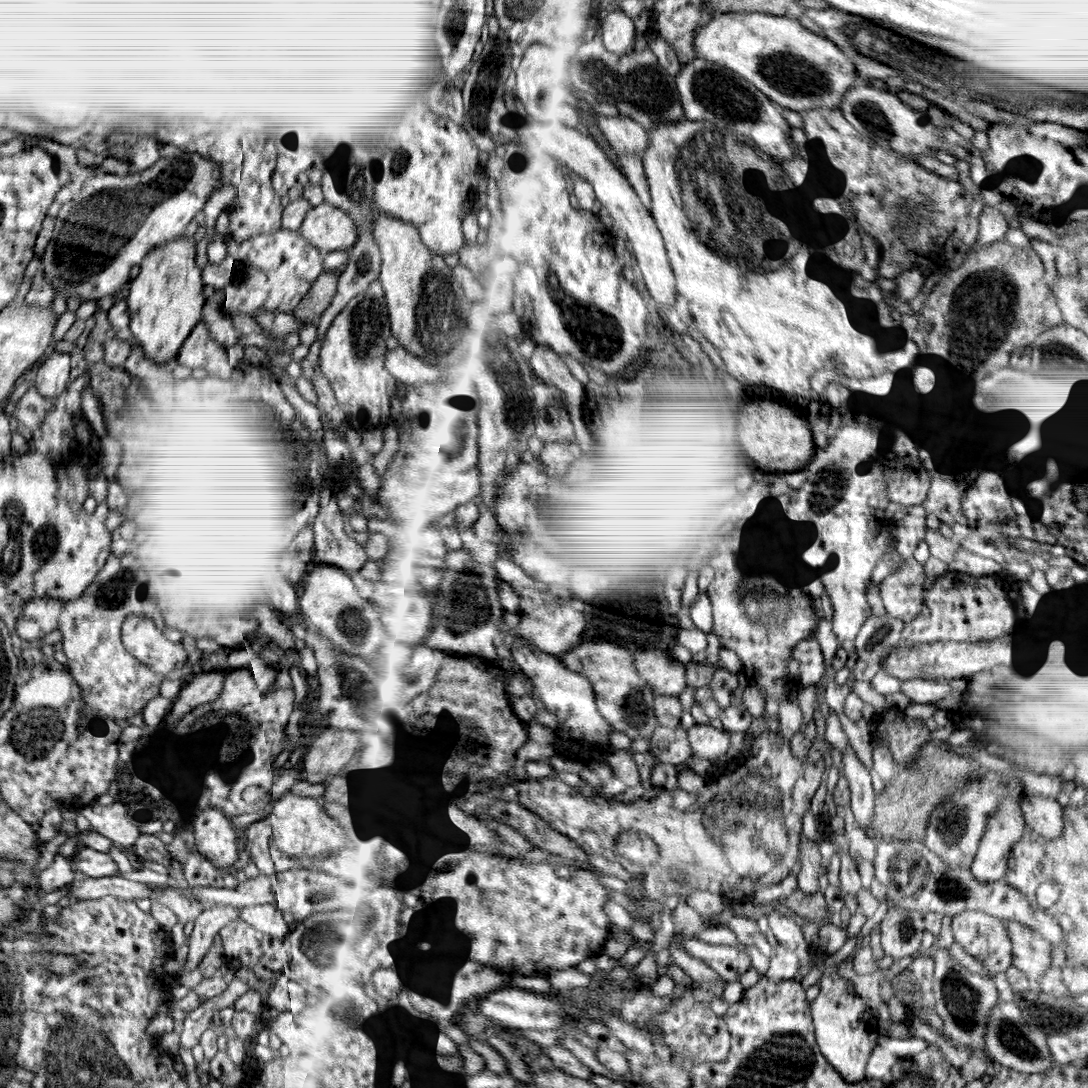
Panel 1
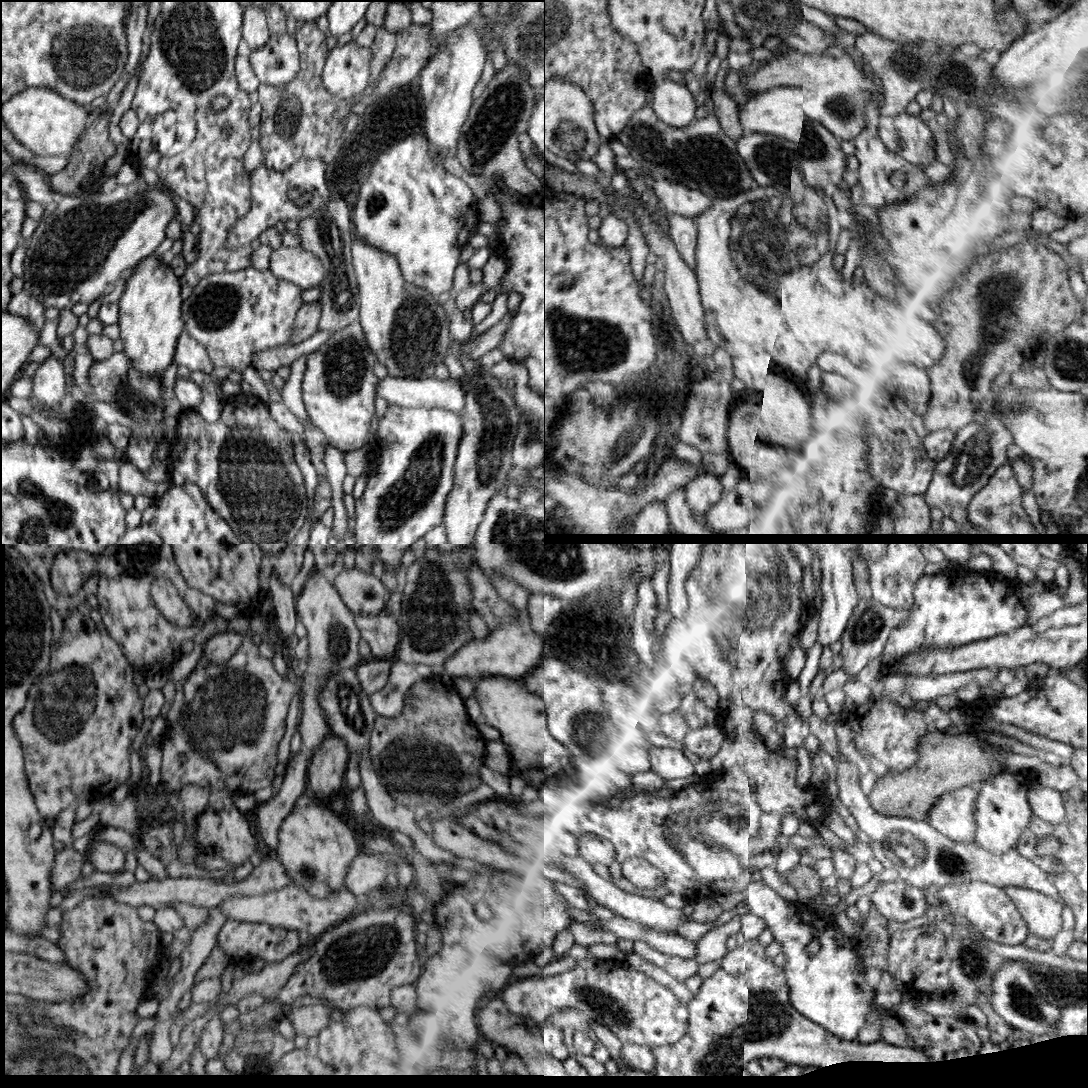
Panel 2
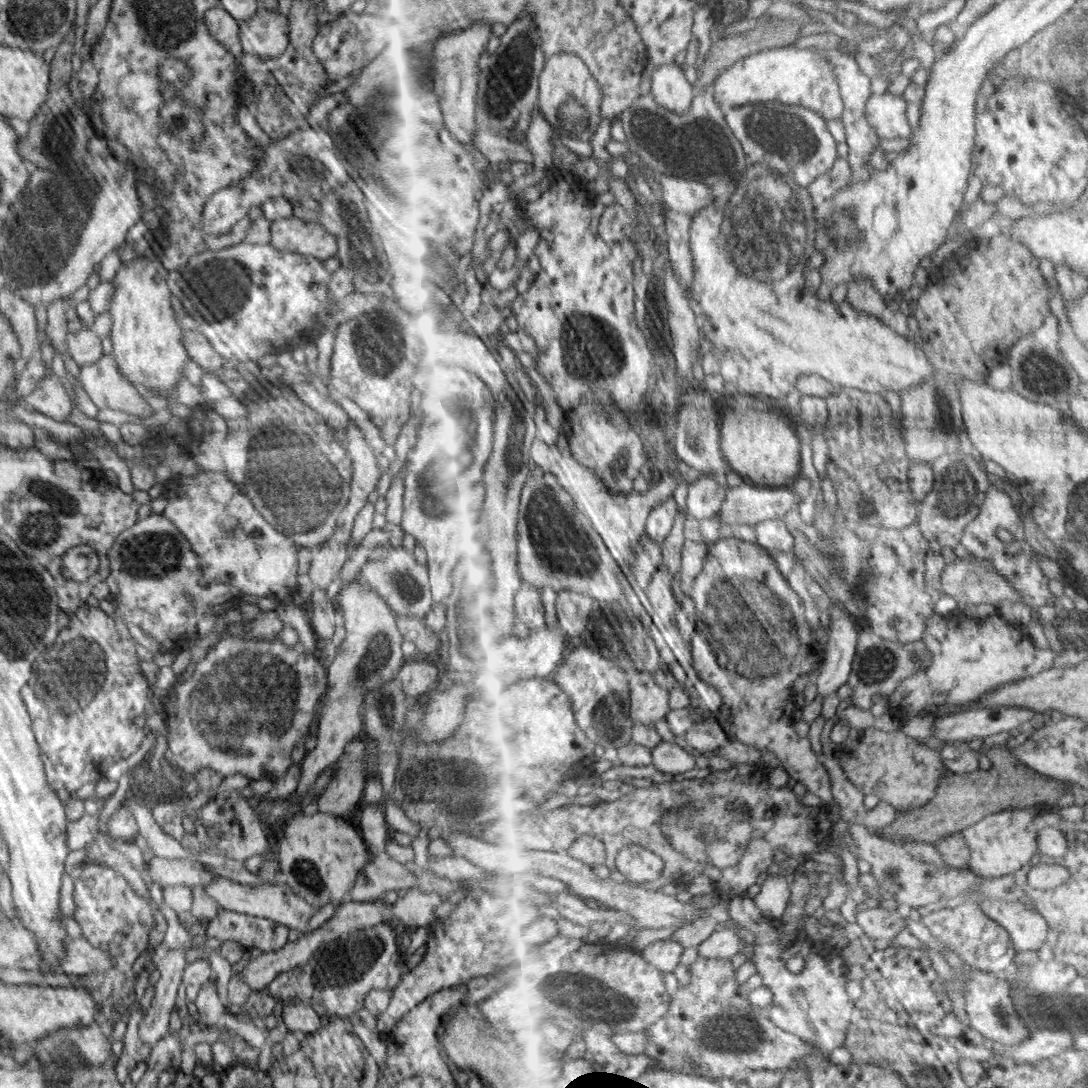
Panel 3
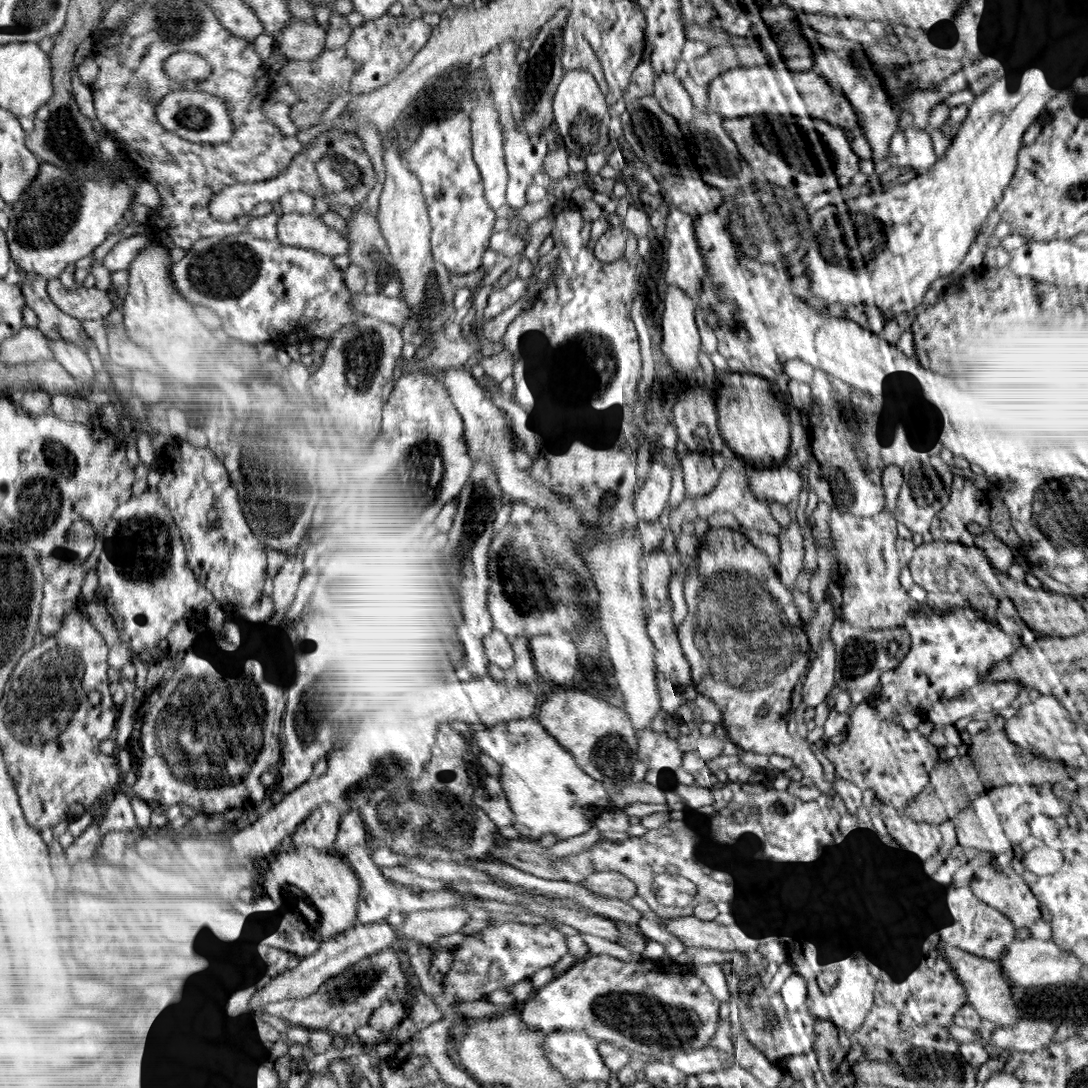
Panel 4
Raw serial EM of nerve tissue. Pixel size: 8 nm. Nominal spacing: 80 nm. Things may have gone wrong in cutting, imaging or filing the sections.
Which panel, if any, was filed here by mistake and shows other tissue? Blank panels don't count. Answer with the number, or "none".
none

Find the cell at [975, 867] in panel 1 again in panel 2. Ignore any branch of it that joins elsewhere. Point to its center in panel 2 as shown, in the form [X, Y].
[1002, 812]

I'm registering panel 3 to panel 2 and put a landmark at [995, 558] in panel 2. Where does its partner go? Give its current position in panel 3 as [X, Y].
[1002, 597]

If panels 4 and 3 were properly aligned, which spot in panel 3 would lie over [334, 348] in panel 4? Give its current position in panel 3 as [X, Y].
[344, 347]

